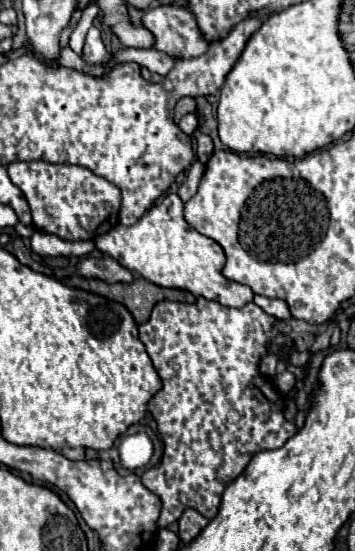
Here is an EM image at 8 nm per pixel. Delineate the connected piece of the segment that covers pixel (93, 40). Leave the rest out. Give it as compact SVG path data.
M89 28L87 38L85 38L85 48L83 48L81 58L83 58L83 62L89 62L89 64L109 62L109 60L113 58L113 54L105 50L105 44L103 44L101 34L99 34L97 28Z

